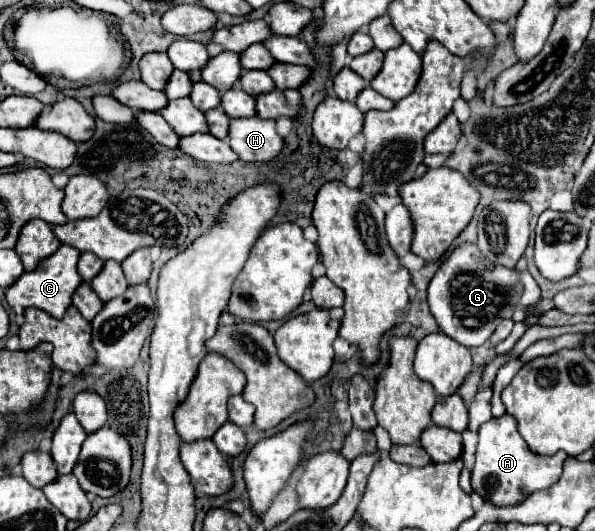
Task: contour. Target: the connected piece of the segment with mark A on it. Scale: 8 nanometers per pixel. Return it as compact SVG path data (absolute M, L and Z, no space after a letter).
M512 415L492 417L480 427L480 441L476 449L476 463L472 469L472 489L482 499L496 507L510 507L522 503L528 495L540 489L552 487L562 475L562 463L568 455L558 451L552 457L536 455L524 443L516 429L516 419Z

